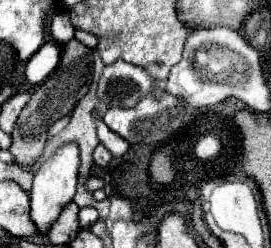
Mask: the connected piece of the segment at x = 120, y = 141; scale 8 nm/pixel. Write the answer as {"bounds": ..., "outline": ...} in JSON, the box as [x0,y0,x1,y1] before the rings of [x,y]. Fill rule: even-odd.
{"bounds":[96,118,130,158],"outline":[[[98,118],[96,124],[98,124],[98,138],[100,138],[100,142],[112,152],[112,156],[116,156],[116,158],[124,156],[130,144],[128,144],[122,136],[118,136],[116,132],[112,132],[108,126],[104,126],[102,118]]]}

